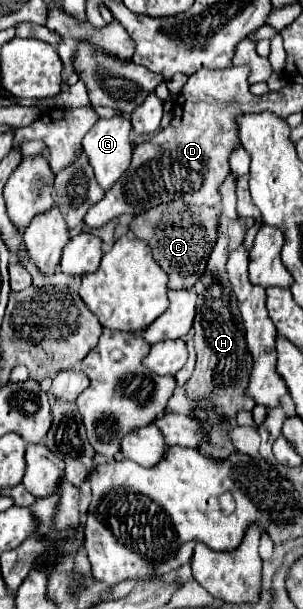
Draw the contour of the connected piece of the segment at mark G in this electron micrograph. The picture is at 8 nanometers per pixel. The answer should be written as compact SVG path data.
M125 113L99 119L83 139L83 151L95 169L97 183L107 191L131 163L131 121Z

